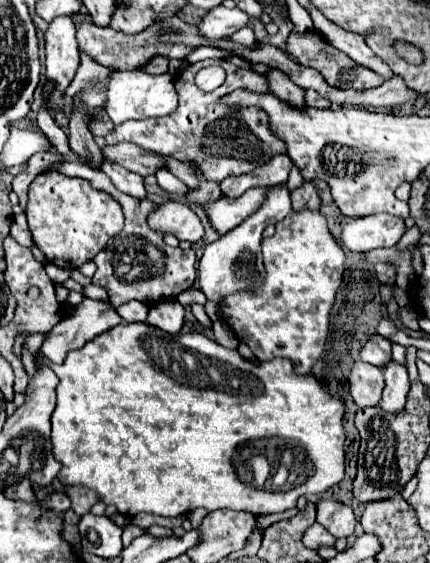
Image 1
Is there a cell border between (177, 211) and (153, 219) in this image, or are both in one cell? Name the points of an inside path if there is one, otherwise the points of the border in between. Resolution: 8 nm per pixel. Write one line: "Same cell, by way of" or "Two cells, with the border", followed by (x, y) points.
Same cell, by way of (165, 211)

